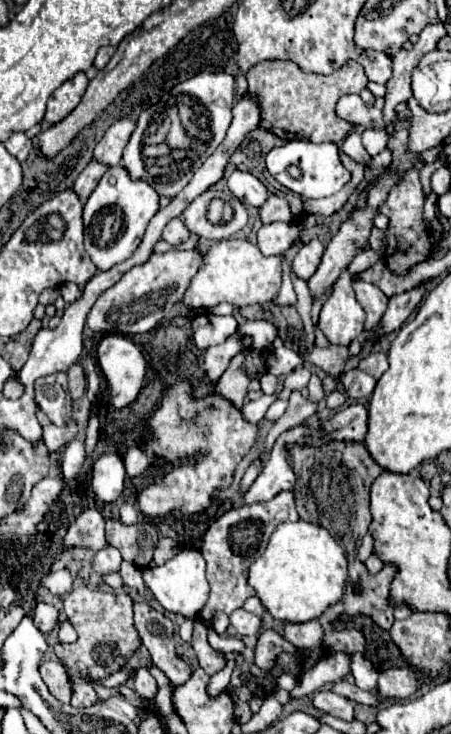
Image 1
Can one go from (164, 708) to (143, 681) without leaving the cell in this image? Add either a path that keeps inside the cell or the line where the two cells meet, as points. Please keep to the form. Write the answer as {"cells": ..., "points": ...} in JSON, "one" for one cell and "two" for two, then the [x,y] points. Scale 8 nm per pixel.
{"cells":"two","points":[[148,667],[150,675],[154,677],[156,683],[158,684],[157,695],[154,697],[154,699],[151,700],[150,703]]}

